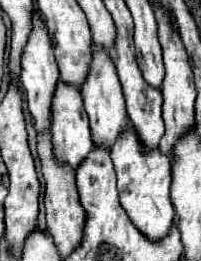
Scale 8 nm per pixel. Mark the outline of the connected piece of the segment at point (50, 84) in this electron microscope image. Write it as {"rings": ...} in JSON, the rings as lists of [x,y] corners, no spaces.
{"rings":[[[34,17],[34,31],[30,33],[30,43],[26,45],[26,51],[22,55],[22,75],[20,75],[22,87],[26,91],[26,99],[28,99],[28,109],[30,115],[34,119],[34,127],[38,133],[50,131],[52,125],[52,99],[54,99],[54,91],[58,85],[58,65],[54,61],[54,53],[50,47],[50,37],[48,31],[44,27],[44,23],[40,21],[40,17]]]}

